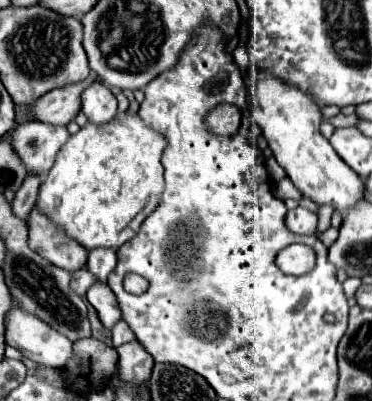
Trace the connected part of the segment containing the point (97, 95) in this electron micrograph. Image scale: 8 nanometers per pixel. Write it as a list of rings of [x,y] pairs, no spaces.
[[[101,82],[89,86],[81,94],[81,112],[93,124],[107,124],[117,116],[117,98],[109,92],[109,88]]]

